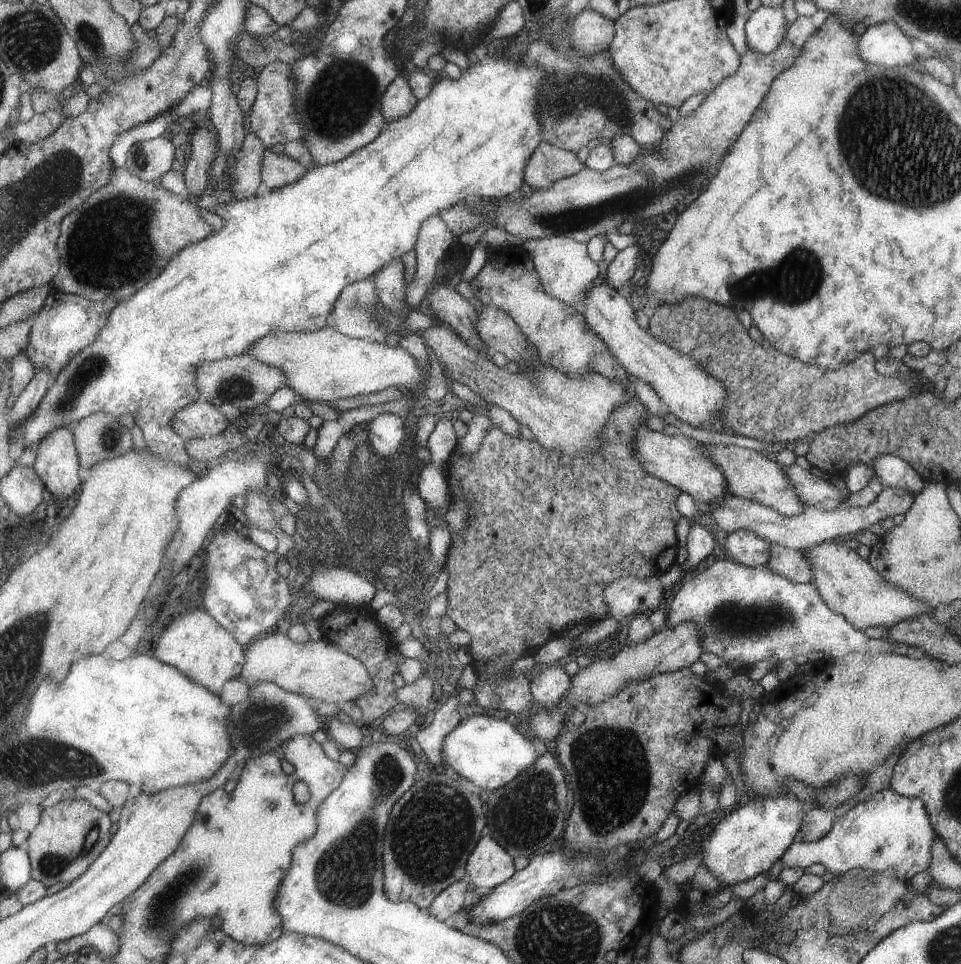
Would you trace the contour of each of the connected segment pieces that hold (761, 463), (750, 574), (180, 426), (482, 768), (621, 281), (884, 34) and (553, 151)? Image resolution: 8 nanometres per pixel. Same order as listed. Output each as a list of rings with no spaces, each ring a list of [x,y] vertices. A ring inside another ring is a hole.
[[[707,446],[707,456],[723,470],[731,496],[753,500],[753,502],[773,508],[779,514],[789,516],[789,518],[801,514],[807,508],[799,500],[799,492],[795,490],[793,482],[789,480],[787,470],[781,464],[777,464],[775,458],[771,458],[769,454],[753,452],[753,450],[739,448],[739,446]]]
[[[715,560],[695,578],[685,582],[673,596],[665,626],[673,628],[685,620],[699,622],[703,652],[719,656],[723,662],[737,658],[747,668],[761,658],[779,660],[783,666],[791,656],[805,656],[819,650],[827,658],[841,658],[849,652],[909,656],[915,648],[891,640],[871,640],[857,630],[843,614],[827,608],[817,586],[795,584],[767,566],[743,566],[733,560]]]
[[[199,400],[195,404],[189,404],[183,412],[179,412],[175,420],[175,430],[181,436],[189,438],[207,438],[207,436],[221,436],[229,430],[229,420],[223,412],[217,410],[219,406],[207,404],[205,400]]]
[[[465,714],[463,724],[459,724],[459,728],[445,740],[447,766],[451,766],[463,780],[469,780],[485,790],[501,790],[509,786],[517,776],[531,770],[543,758],[543,754],[543,748],[519,728],[511,726],[507,720],[491,716]]]
[[[629,244],[629,246],[619,246],[617,256],[613,258],[613,262],[607,268],[607,280],[605,284],[615,288],[615,290],[623,290],[625,282],[631,280],[633,272],[635,272],[635,264],[637,264],[637,256],[641,254],[639,246]]]
[[[891,22],[865,28],[857,44],[859,58],[869,66],[893,68],[917,64],[917,58],[911,56],[911,38],[907,38]]]
[[[543,140],[535,156],[527,166],[525,182],[533,190],[549,190],[555,182],[583,172],[585,164],[579,160],[577,152],[567,152],[555,144]]]

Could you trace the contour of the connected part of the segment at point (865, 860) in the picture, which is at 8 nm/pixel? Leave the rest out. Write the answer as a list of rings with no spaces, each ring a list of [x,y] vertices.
[[[879,790],[839,816],[821,840],[807,844],[797,838],[777,862],[783,870],[803,870],[811,864],[821,864],[833,876],[843,876],[845,872],[855,870],[873,872],[877,876],[891,872],[897,880],[909,884],[917,872],[929,868],[929,848],[933,838],[935,830],[921,798],[907,798],[895,794],[893,790]]]

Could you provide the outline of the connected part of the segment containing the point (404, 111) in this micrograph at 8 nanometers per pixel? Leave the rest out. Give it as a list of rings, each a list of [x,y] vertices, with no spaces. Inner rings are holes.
[[[399,76],[383,98],[383,114],[387,116],[387,124],[407,118],[415,110],[417,104],[419,104],[419,98],[413,92],[411,82],[407,78]]]

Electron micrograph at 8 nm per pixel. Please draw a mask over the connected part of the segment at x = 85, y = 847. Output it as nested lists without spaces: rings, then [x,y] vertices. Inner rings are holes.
[[[89,800],[59,802],[53,808],[45,808],[41,812],[39,826],[31,832],[25,844],[33,862],[33,880],[45,882],[47,886],[53,886],[57,882],[71,886],[91,868],[91,864],[95,864],[95,860],[111,844],[111,824],[113,822],[107,812],[103,812]]]

